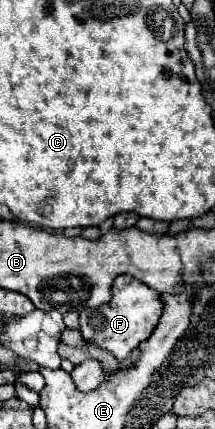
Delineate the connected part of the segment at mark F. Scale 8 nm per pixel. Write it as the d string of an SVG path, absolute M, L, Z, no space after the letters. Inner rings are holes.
M120 275L114 281L110 303L80 313L80 335L88 345L102 347L110 351L118 361L124 361L132 349L136 349L150 337L150 333L160 321L162 307L164 305L160 303L158 291L142 285L142 281L130 275Z

